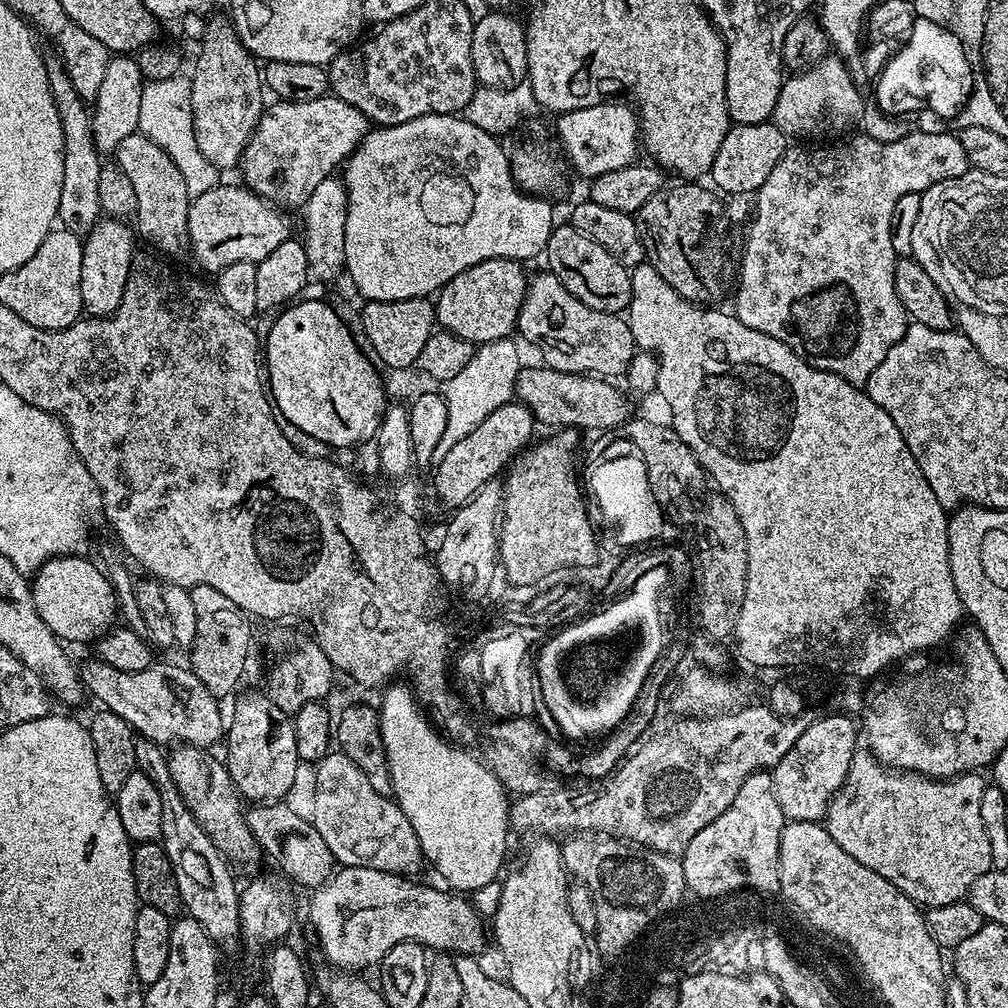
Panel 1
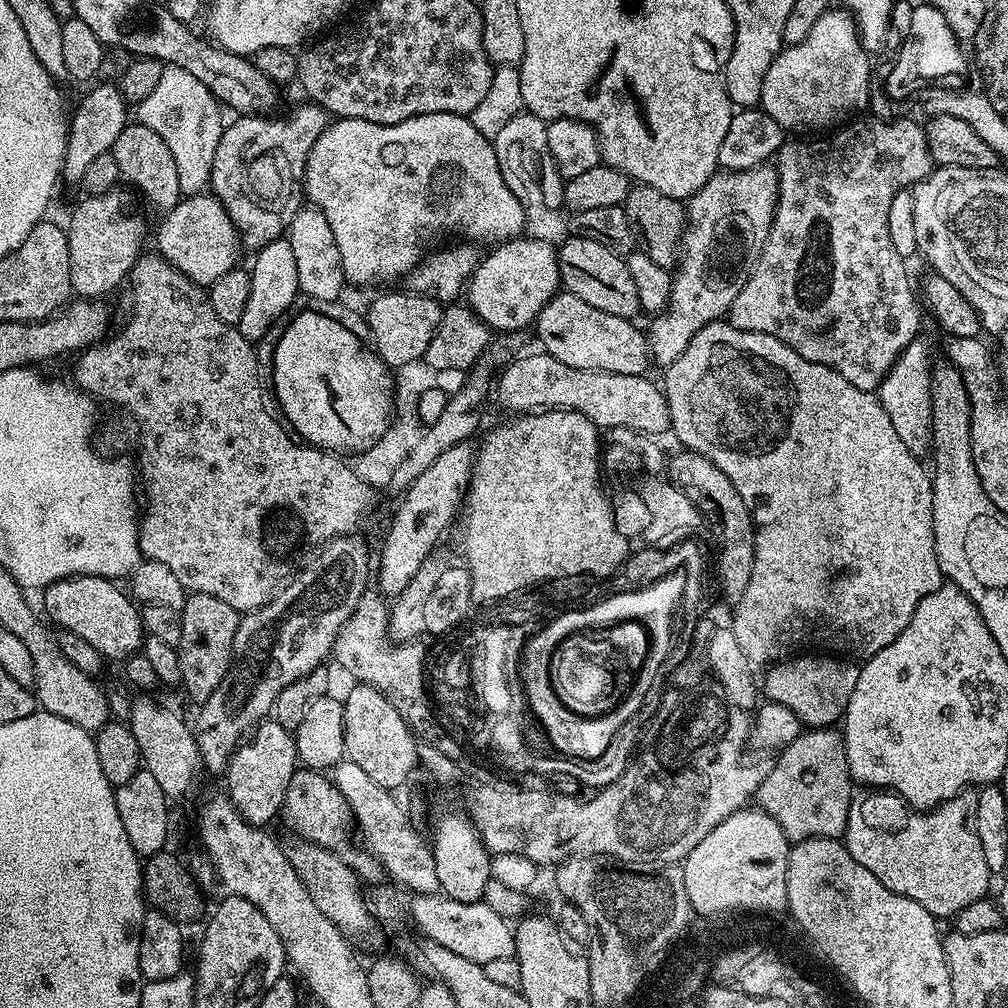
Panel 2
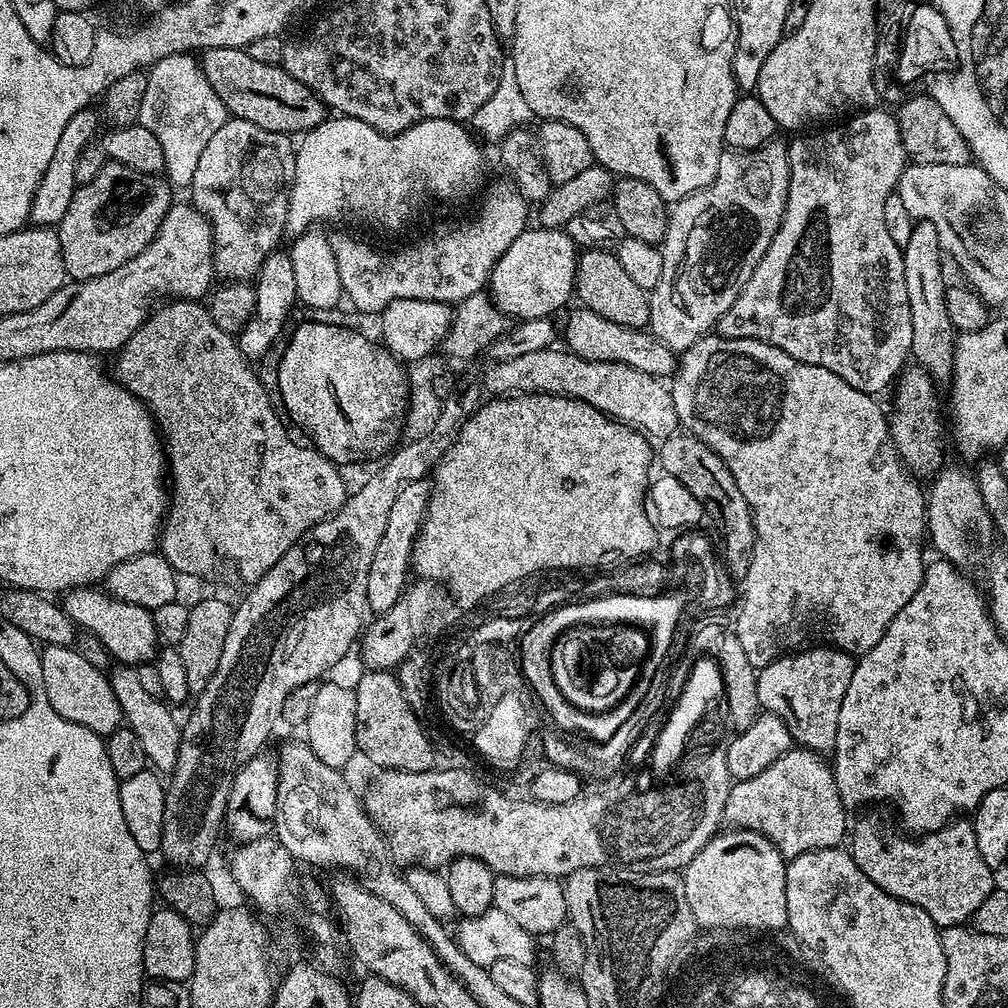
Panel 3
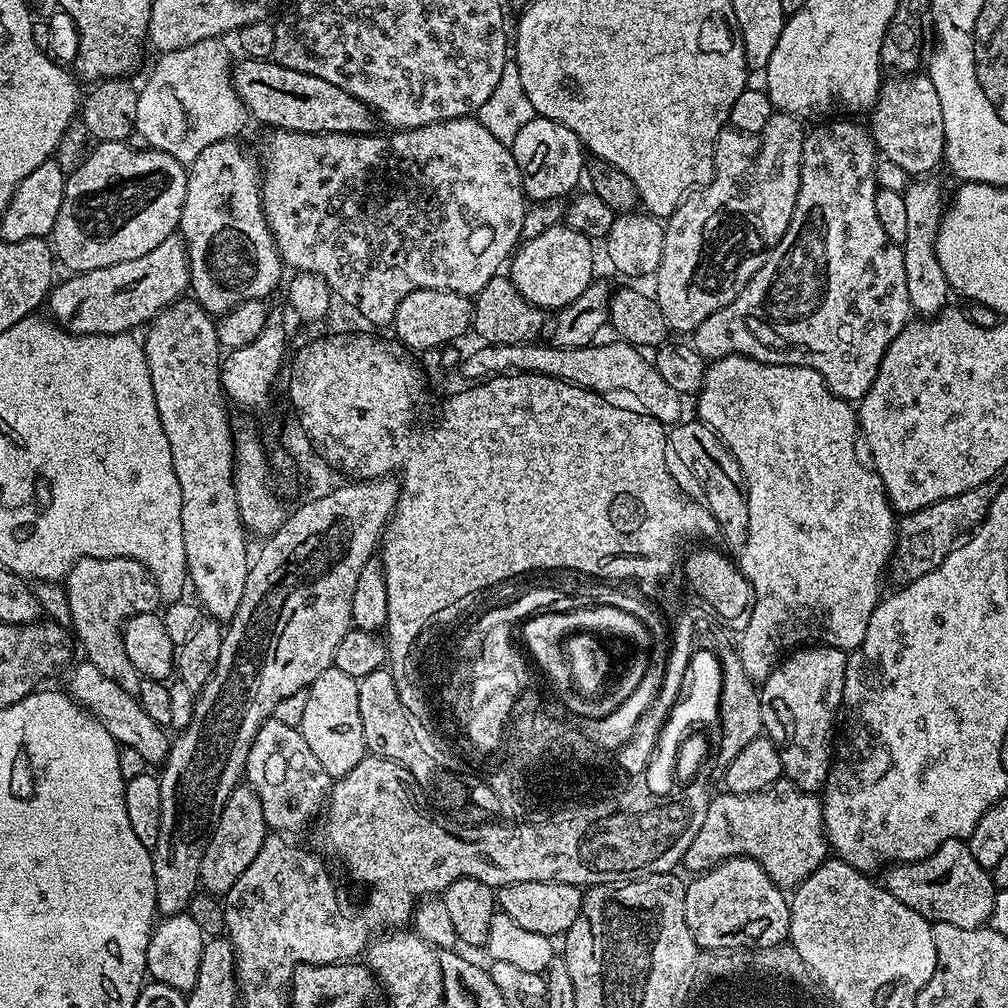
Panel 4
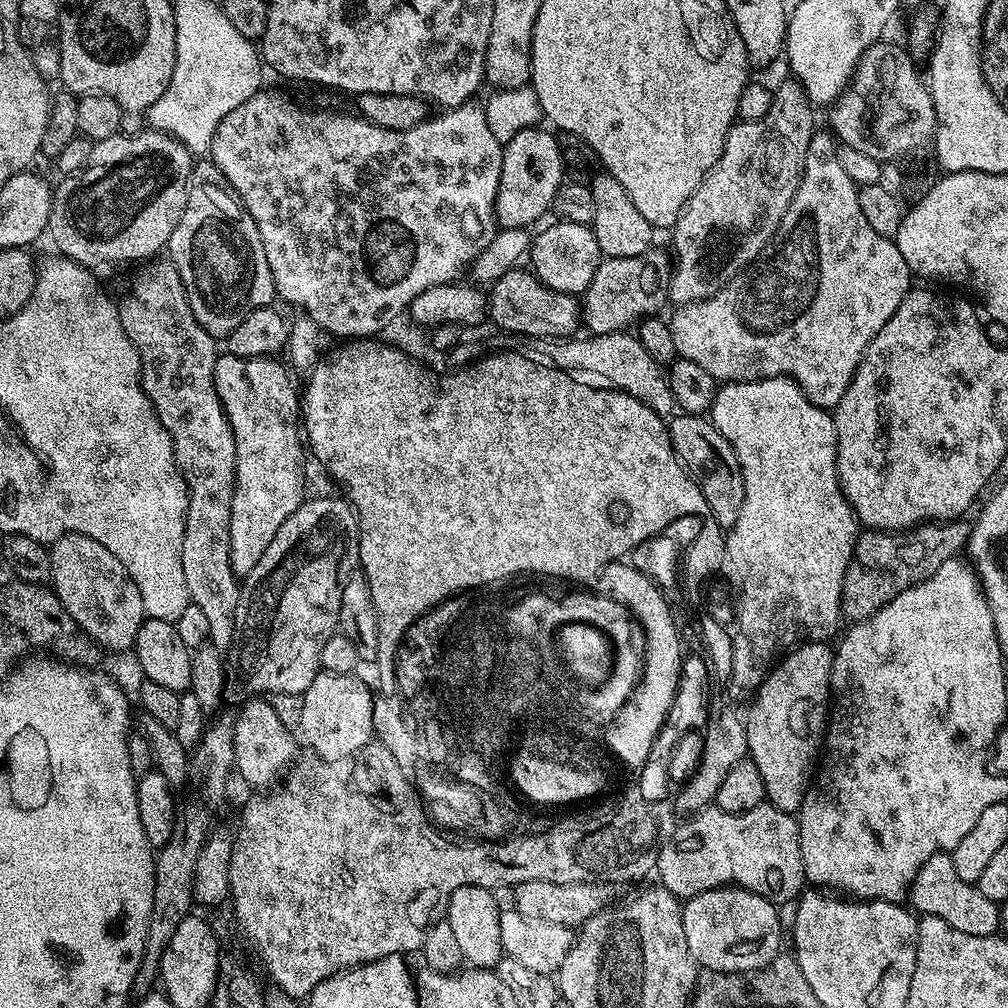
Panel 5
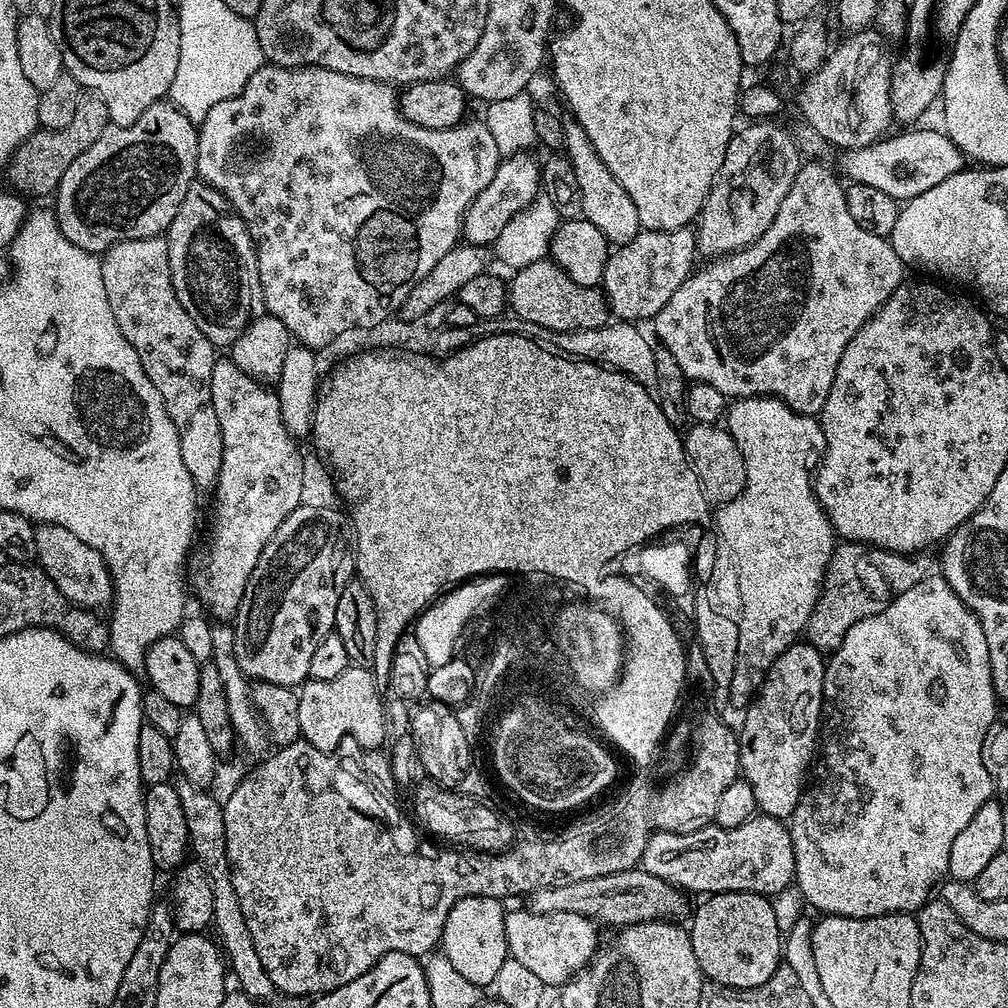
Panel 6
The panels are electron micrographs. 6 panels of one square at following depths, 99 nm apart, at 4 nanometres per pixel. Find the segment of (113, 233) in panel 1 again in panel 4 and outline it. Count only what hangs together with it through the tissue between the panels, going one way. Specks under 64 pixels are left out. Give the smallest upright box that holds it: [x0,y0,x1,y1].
[50,140,188,274]

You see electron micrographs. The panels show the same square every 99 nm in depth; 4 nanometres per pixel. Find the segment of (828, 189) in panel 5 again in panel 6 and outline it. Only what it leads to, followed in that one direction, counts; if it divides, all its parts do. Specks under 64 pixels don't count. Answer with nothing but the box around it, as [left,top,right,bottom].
[654,162,906,417]

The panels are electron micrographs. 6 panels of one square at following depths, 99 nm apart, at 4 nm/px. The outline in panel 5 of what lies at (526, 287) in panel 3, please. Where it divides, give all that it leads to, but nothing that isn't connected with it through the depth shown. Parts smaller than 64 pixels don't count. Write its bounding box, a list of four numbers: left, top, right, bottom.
[530,220,602,296]

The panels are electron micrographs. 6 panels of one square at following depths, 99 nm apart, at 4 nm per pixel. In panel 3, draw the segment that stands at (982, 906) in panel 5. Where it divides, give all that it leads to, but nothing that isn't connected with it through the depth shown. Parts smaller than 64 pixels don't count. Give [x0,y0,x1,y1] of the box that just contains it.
[850,816,994,929]

